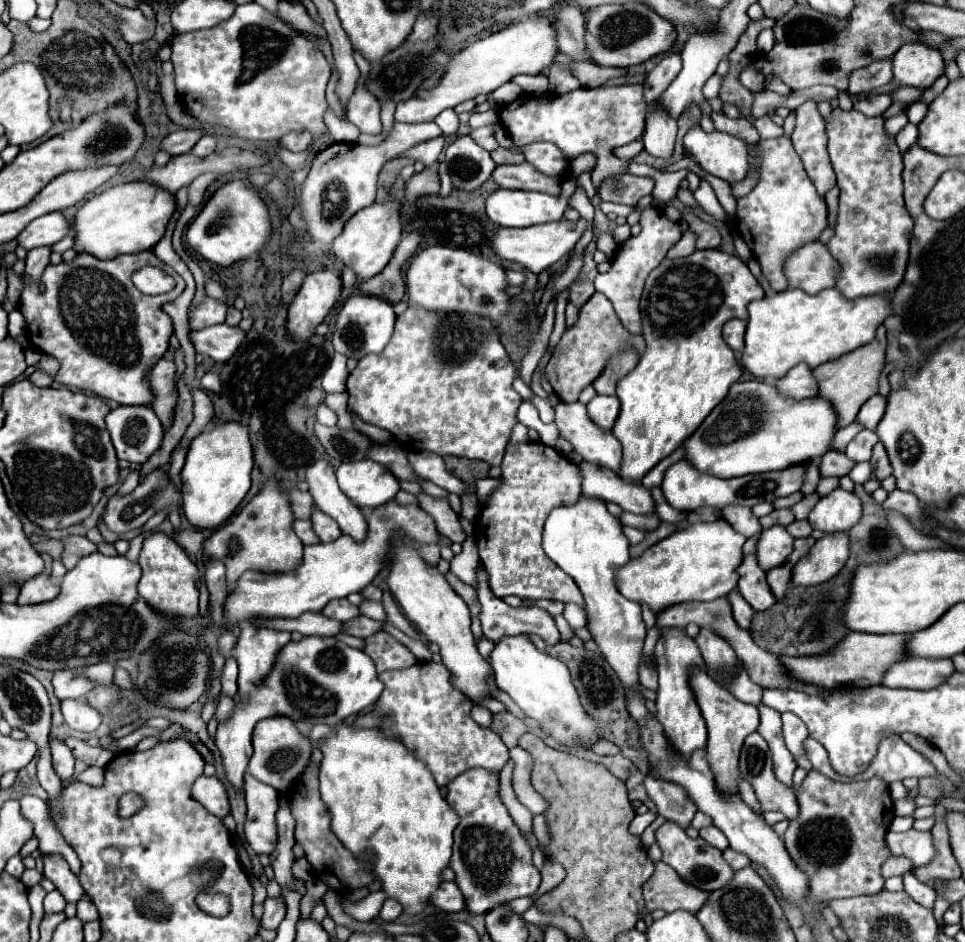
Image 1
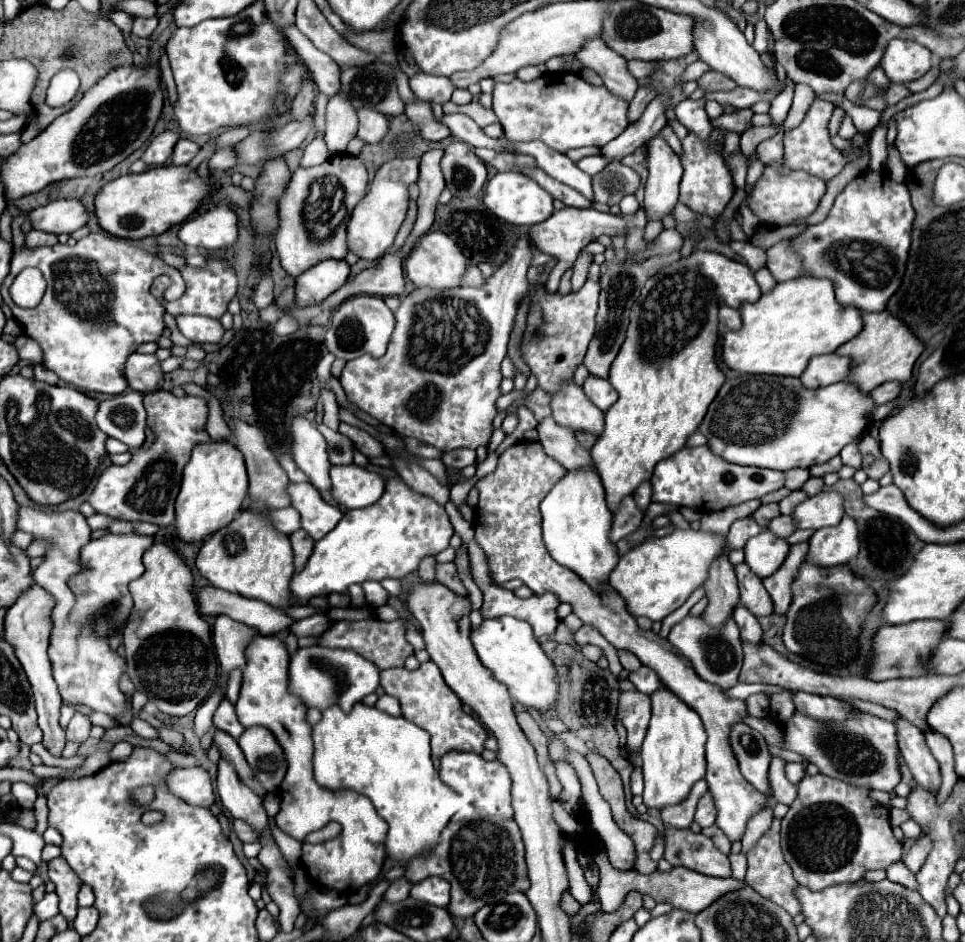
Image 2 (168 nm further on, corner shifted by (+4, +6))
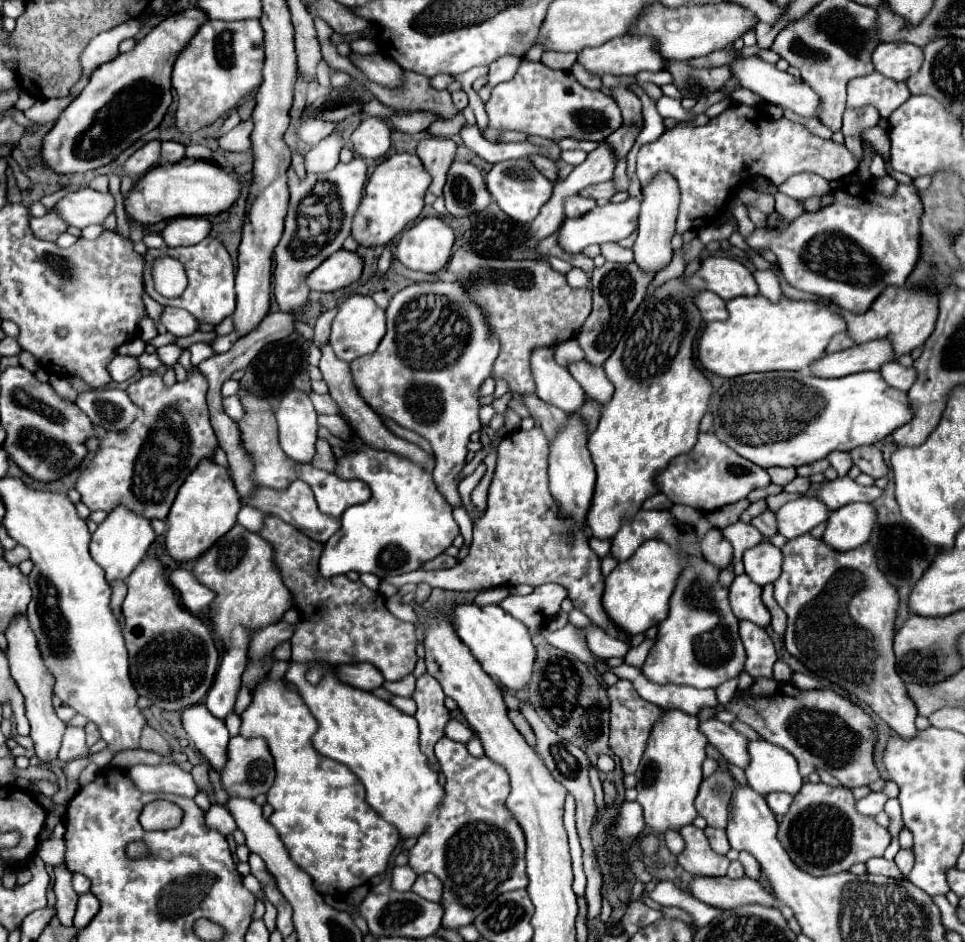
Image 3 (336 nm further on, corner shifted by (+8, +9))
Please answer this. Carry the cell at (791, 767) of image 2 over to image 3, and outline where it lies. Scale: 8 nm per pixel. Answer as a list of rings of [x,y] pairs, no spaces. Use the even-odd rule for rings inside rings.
[[[749,741],[749,755],[751,763],[745,775],[757,793],[785,791],[795,795],[801,789],[803,777],[797,769],[797,759],[785,749],[767,741]]]

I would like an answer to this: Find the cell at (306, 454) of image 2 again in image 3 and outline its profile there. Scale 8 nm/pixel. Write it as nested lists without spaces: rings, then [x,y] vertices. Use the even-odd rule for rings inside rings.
[[[285,391],[277,409],[279,445],[297,463],[311,463],[317,443],[317,413],[307,393]]]

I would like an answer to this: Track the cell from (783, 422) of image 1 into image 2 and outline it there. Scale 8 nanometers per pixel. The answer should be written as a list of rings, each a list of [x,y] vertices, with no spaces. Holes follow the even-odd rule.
[[[741,374],[737,378],[727,380],[715,400],[709,406],[709,412],[699,426],[699,430],[707,436],[709,448],[723,460],[743,466],[757,468],[773,468],[787,472],[791,468],[811,468],[813,464],[823,464],[837,456],[843,446],[857,442],[871,424],[871,412],[877,406],[871,396],[855,382],[837,382],[825,388],[805,388],[799,378],[785,376],[761,376],[761,374]]]

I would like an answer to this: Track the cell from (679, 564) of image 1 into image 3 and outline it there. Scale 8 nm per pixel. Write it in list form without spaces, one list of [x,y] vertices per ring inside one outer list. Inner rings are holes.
[[[649,539],[627,559],[621,561],[605,579],[603,605],[609,615],[625,633],[635,635],[643,633],[649,627],[661,623],[669,611],[669,597],[673,595],[673,585],[685,569],[685,555],[677,549],[671,549],[661,539]]]

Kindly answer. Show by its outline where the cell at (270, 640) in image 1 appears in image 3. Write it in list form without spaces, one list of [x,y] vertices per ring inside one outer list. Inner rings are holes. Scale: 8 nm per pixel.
[[[263,677],[253,691],[251,705],[243,711],[241,721],[243,737],[263,737],[269,743],[277,771],[275,783],[267,793],[267,803],[275,809],[269,817],[269,823],[277,829],[281,841],[289,849],[291,859],[311,875],[315,889],[323,895],[343,897],[343,893],[351,891],[353,887],[367,883],[375,875],[381,875],[387,869],[389,855],[399,843],[399,833],[369,807],[365,801],[363,785],[359,793],[359,779],[345,765],[325,759],[313,749],[311,737],[317,731],[317,721],[309,713],[309,707],[301,695],[297,691],[291,691],[285,679]]]

